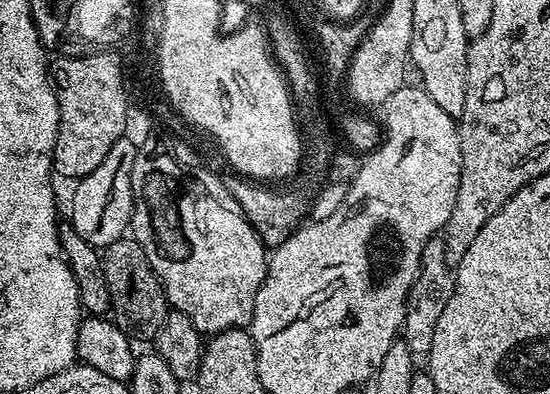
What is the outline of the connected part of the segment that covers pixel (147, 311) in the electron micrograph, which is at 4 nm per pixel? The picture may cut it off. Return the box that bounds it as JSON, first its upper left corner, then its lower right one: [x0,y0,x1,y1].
[101,237,171,340]

